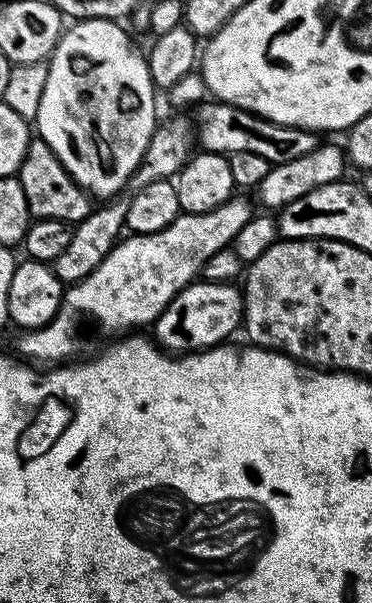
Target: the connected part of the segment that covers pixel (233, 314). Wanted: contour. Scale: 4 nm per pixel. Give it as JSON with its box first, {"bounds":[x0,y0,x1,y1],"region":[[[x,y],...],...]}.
{"bounds":[156,280,244,352],"region":[[[194,280],[198,282],[194,282],[189,286],[189,284],[183,285],[181,289],[179,289],[178,293],[174,295],[173,300],[170,302],[169,306],[166,307],[165,311],[159,313],[156,319],[156,327],[158,326],[158,330],[162,333],[162,342],[164,345],[167,346],[165,349],[170,352],[197,352],[203,348],[209,348],[212,346],[216,346],[227,341],[226,338],[229,336],[230,333],[233,332],[234,329],[239,329],[240,323],[243,321],[244,318],[244,294],[241,289],[237,290],[237,285],[231,284],[229,282],[211,282],[209,280]]]}

